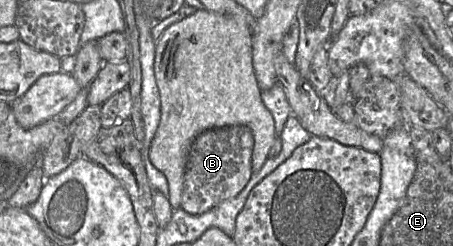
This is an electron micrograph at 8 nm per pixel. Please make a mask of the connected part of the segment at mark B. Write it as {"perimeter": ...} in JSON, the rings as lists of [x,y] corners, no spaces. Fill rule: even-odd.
{"perimeter":[[[232,125],[200,133],[192,141],[186,160],[181,208],[200,215],[238,194],[249,181],[254,139],[249,127]]]}

